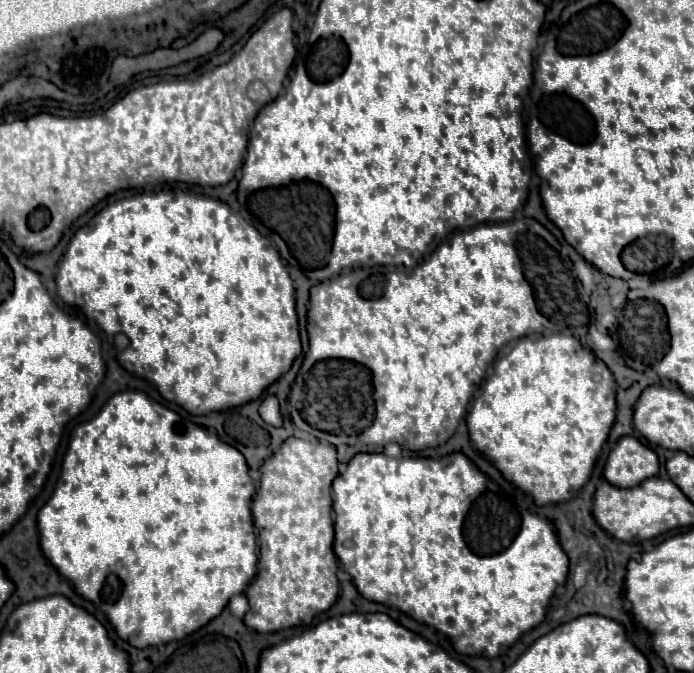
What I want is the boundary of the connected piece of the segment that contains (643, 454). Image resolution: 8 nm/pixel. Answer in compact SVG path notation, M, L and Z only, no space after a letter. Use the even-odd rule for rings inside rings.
M632 436L620 438L604 466L604 478L616 488L632 488L656 474L658 474L656 452Z

